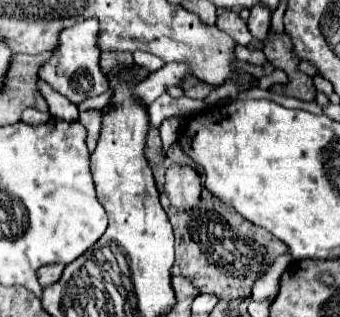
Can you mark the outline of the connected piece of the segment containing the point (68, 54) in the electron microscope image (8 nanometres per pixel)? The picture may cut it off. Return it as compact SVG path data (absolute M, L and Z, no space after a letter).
M84 20L68 30L62 30L60 46L54 50L54 56L46 62L46 66L40 68L40 78L70 102L80 104L86 98L100 96L108 90L108 80L98 66L98 58L100 48L96 46L96 20Z

